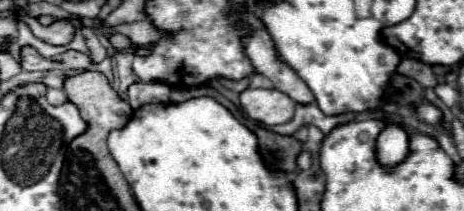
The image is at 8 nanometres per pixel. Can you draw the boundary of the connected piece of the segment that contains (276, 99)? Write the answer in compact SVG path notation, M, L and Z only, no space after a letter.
M245 89L241 93L241 107L245 113L263 123L263 125L279 125L287 123L295 113L295 101L289 101L285 93L277 89Z

